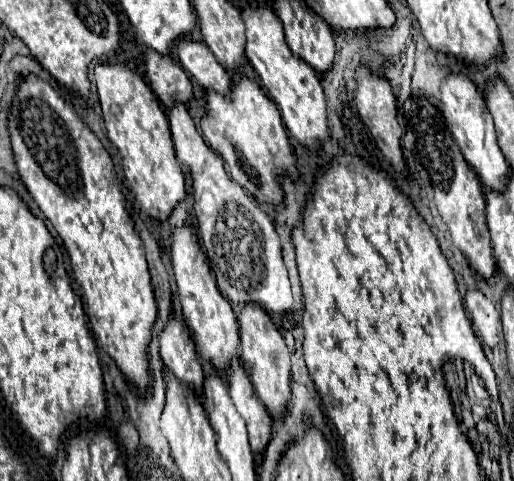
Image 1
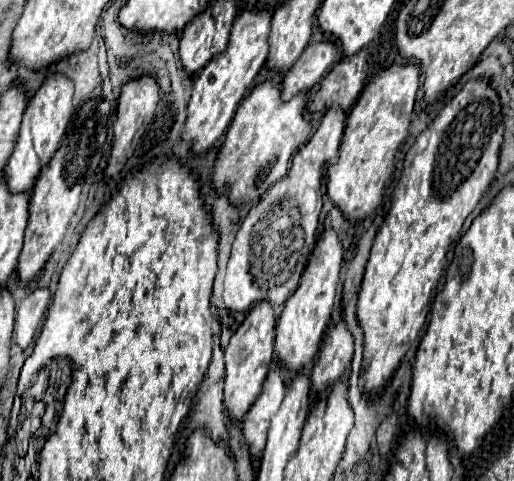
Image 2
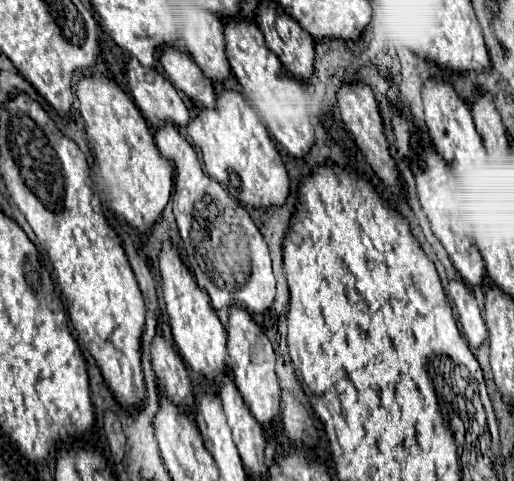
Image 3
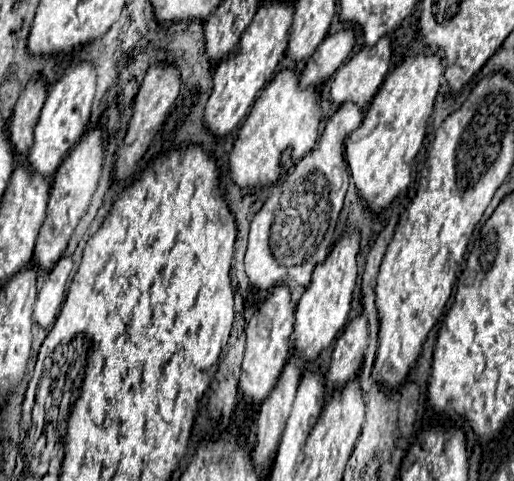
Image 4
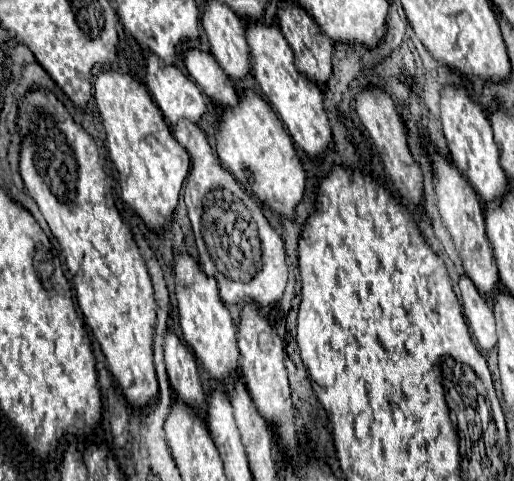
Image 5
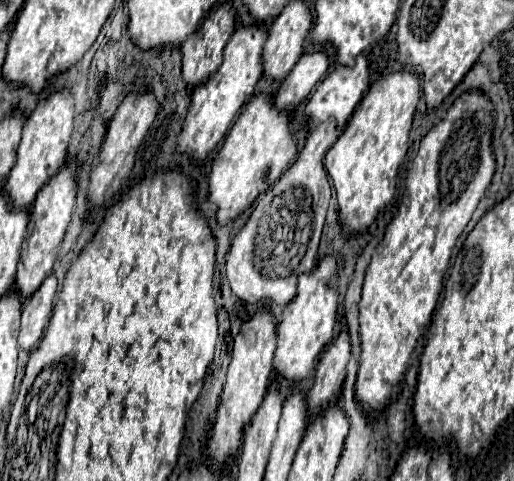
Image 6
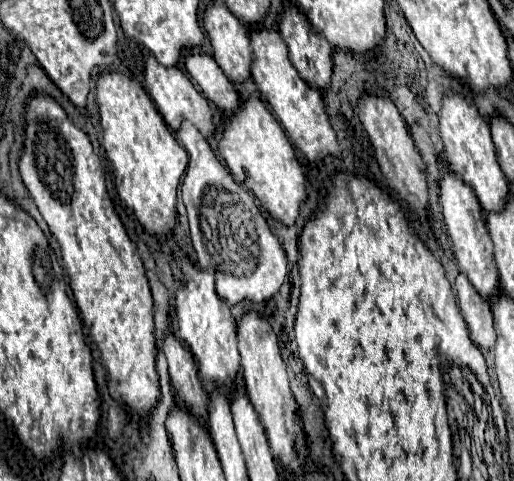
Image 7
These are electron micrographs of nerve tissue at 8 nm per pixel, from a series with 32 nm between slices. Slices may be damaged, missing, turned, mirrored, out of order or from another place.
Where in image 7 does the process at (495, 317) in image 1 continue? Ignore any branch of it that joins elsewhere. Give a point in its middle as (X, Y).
(476, 312)

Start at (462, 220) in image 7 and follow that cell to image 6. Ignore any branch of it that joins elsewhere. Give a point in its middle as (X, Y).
(50, 213)

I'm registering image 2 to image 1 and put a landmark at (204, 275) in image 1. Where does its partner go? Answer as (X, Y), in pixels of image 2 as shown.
(309, 275)

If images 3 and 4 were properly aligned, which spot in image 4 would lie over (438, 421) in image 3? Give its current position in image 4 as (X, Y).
(82, 400)

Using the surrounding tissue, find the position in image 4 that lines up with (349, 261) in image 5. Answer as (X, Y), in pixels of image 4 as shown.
(183, 241)

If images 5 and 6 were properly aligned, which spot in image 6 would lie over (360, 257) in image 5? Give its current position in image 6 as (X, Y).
(153, 257)

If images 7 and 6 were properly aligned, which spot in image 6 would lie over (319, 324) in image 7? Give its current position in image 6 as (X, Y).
(194, 324)

